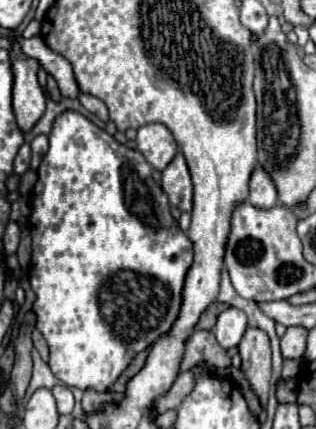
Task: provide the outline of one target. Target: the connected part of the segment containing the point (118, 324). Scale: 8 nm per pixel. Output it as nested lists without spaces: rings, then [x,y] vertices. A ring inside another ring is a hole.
[[[63,112],[53,122],[53,130],[49,134],[49,152],[41,162],[39,180],[33,188],[33,212],[29,224],[31,224],[31,238],[33,238],[29,282],[37,294],[33,312],[37,314],[37,328],[43,332],[49,344],[49,368],[67,386],[75,386],[81,390],[93,388],[105,392],[139,352],[149,348],[153,340],[157,340],[157,336],[165,334],[173,326],[173,320],[177,318],[181,306],[181,288],[185,282],[185,272],[193,262],[193,246],[189,244],[187,234],[171,218],[169,200],[163,196],[161,186],[151,178],[151,166],[141,156],[141,152],[119,144],[113,136],[97,128],[91,120],[87,120],[79,112]]]

